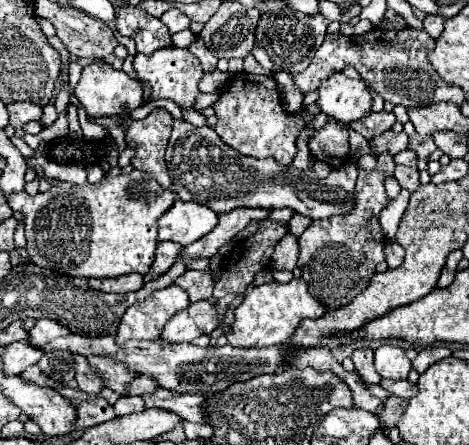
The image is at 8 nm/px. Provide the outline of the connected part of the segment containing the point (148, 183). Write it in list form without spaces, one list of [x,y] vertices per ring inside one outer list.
[[[134,169],[130,175],[104,177],[96,185],[90,183],[72,185],[58,181],[46,193],[38,193],[34,197],[20,191],[12,195],[12,199],[8,199],[8,205],[12,207],[12,211],[20,211],[24,215],[26,251],[34,265],[48,267],[70,277],[108,279],[108,277],[128,275],[134,271],[140,275],[148,273],[158,243],[156,219],[164,211],[168,211],[168,207],[172,207],[174,201],[176,201],[176,193],[162,189],[150,175],[144,175],[142,171]]]

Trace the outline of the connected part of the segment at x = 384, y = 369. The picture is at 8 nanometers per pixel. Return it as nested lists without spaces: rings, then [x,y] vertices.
[[[390,343],[376,349],[374,363],[380,377],[388,377],[388,379],[406,379],[408,371],[412,369],[410,359],[406,357],[406,351]]]

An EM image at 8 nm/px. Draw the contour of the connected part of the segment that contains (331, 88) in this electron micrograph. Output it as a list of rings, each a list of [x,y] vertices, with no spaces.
[[[336,71],[320,83],[316,105],[332,119],[350,123],[370,113],[372,97],[362,79],[350,79]]]

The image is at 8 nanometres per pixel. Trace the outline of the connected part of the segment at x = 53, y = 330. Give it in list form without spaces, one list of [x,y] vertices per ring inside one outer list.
[[[38,319],[36,325],[28,331],[28,341],[36,347],[42,347],[46,343],[50,343],[52,339],[58,339],[58,337],[64,337],[68,335],[70,331],[66,327],[62,327],[60,323],[52,321],[52,319]]]

